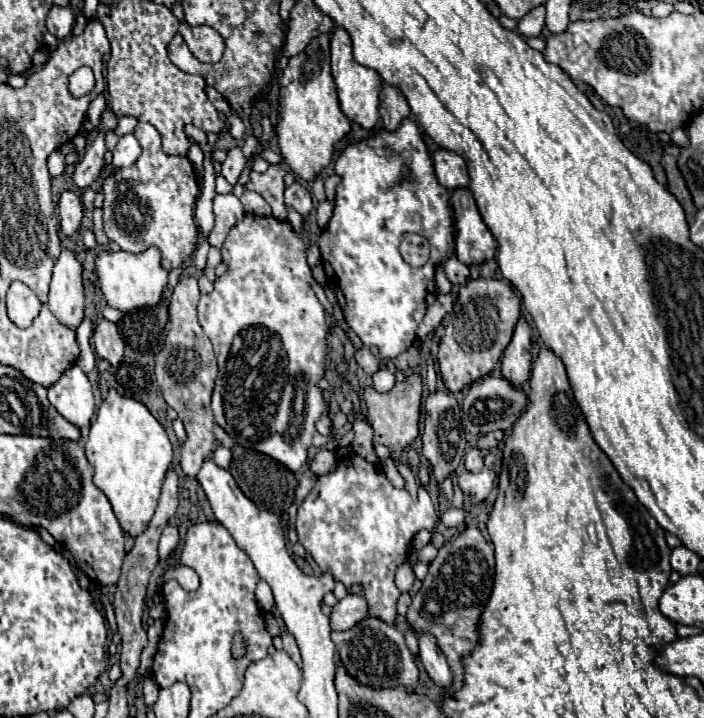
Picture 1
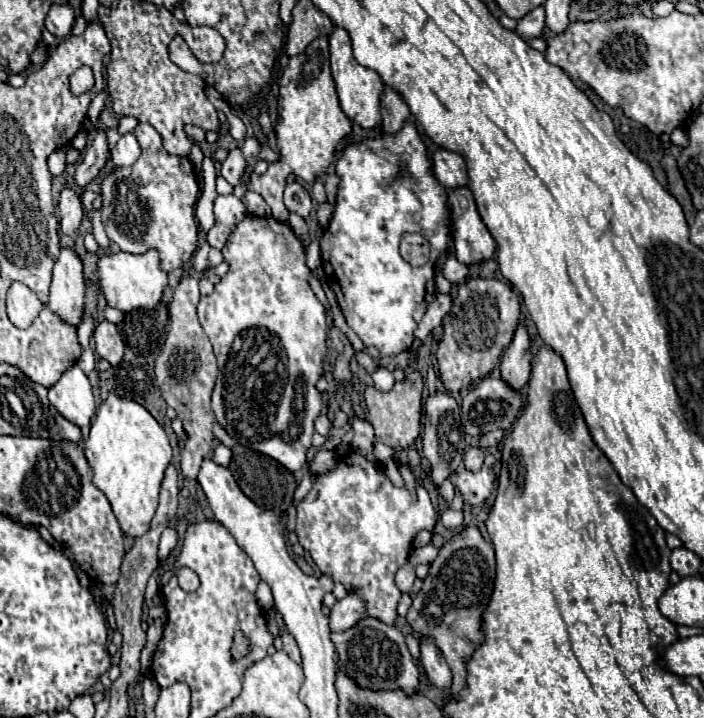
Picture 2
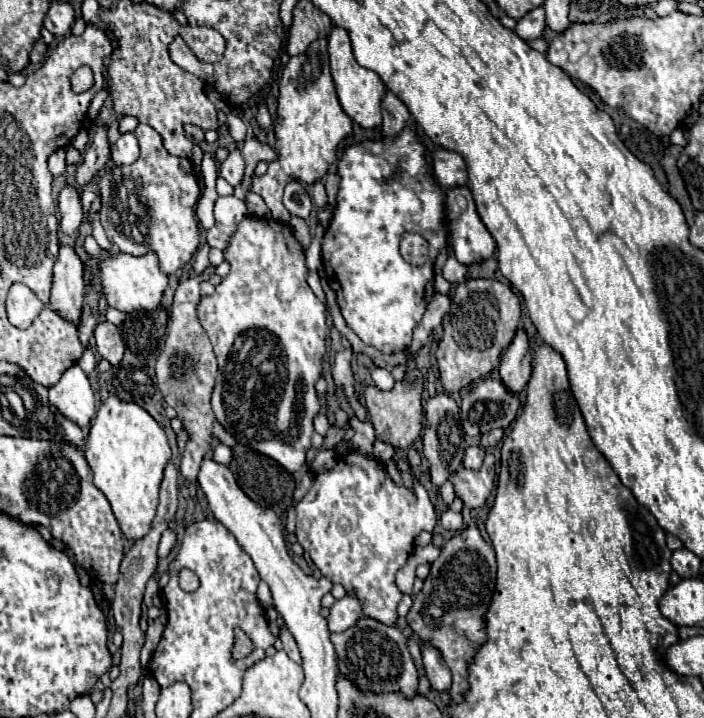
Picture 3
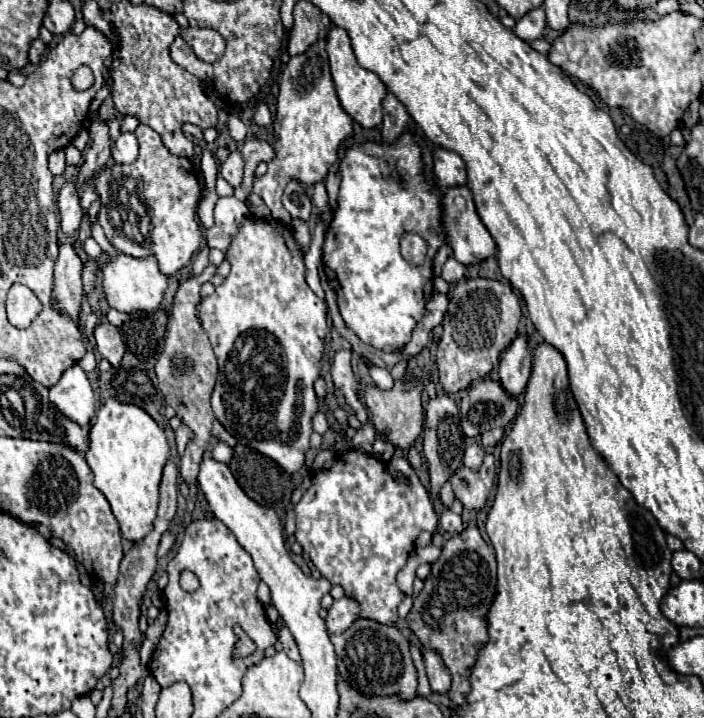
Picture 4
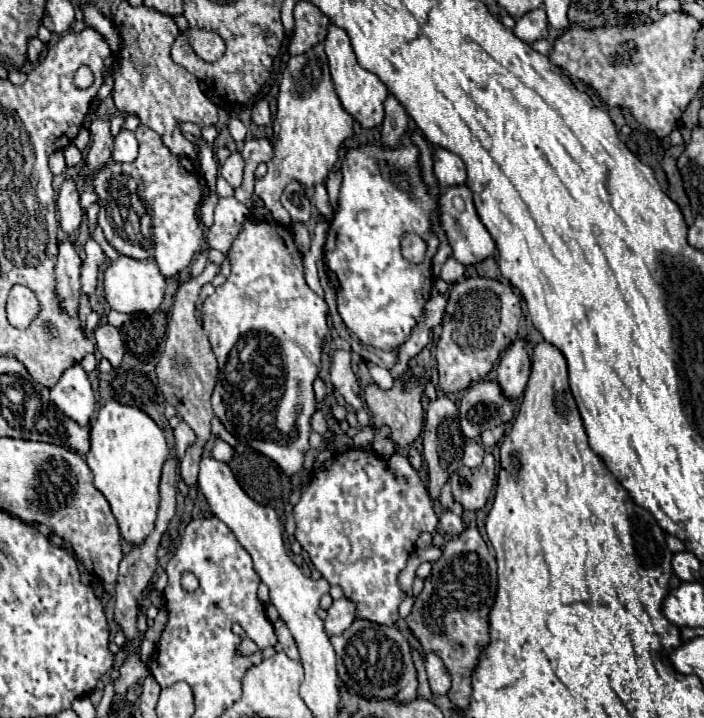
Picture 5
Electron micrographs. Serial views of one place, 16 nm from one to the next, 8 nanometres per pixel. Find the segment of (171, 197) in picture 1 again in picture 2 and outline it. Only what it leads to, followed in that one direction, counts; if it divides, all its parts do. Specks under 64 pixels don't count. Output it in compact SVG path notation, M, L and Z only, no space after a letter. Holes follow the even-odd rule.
M138 124L136 138L142 148L136 164L114 168L106 172L100 182L100 192L104 196L104 230L122 252L140 254L148 248L156 248L160 252L160 266L166 272L172 272L174 268L182 268L198 246L194 208L200 196L200 184L186 156L170 156L164 152L156 128L150 124Z

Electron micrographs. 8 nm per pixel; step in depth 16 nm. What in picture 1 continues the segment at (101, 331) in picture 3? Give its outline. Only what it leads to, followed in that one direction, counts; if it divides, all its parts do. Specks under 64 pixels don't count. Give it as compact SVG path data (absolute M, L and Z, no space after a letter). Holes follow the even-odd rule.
M98 320L96 328L94 328L94 350L100 358L108 360L112 366L118 366L124 354L124 342L122 336L116 328L116 324L108 322L108 320Z

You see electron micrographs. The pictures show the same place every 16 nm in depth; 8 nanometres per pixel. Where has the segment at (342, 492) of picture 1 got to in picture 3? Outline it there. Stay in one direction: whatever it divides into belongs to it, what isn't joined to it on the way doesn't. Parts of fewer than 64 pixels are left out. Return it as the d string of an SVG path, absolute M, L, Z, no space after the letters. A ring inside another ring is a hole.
M350 452L342 458L340 466L316 474L314 486L308 490L302 502L296 504L296 536L300 546L310 554L310 558L318 566L318 570L324 576L328 576L334 584L342 584L348 594L358 596L364 604L364 616L380 620L388 626L396 622L396 606L402 598L402 592L398 590L394 576L406 564L414 548L414 538L422 530L434 532L436 522L438 516L434 504L430 502L430 496L426 488L418 482L418 478L414 478L414 492L406 486L398 488L388 478L380 462L368 460L360 452Z

